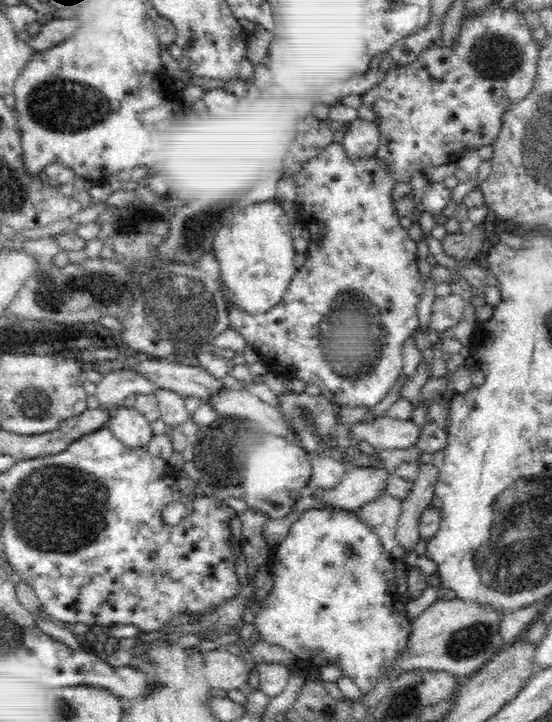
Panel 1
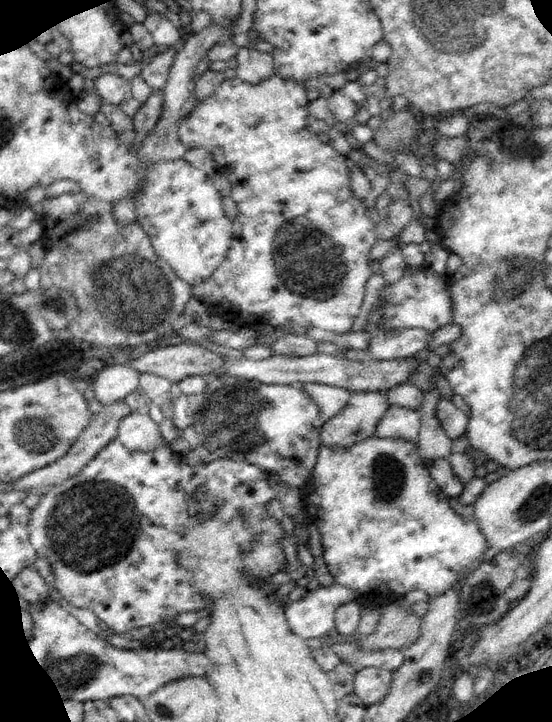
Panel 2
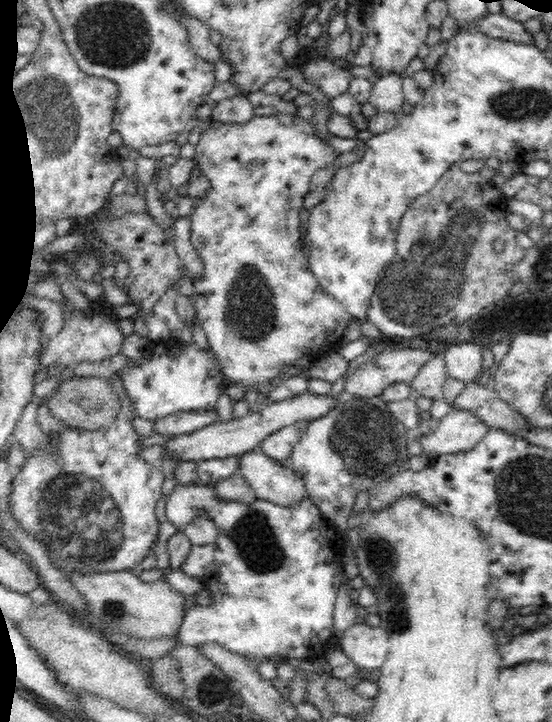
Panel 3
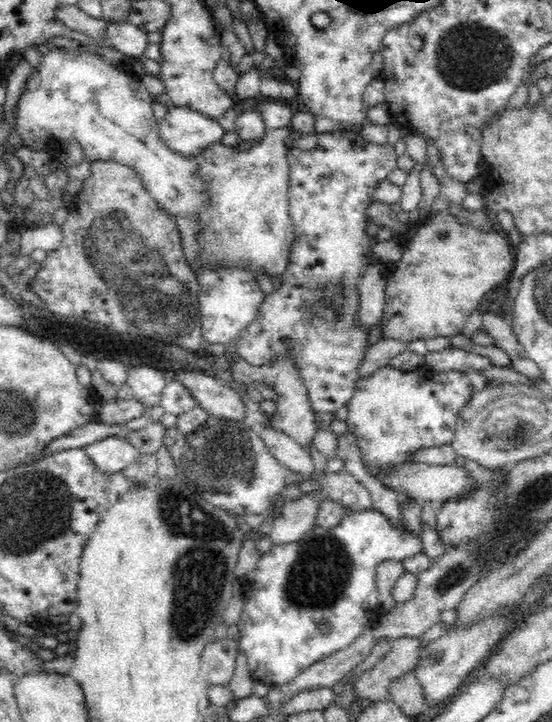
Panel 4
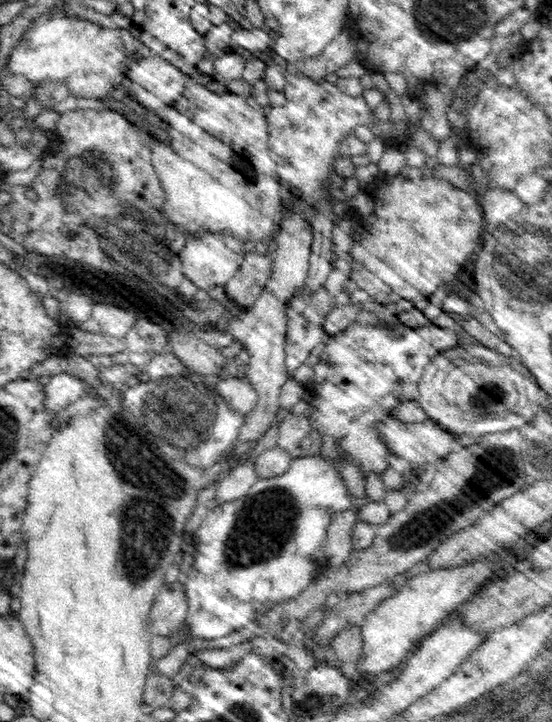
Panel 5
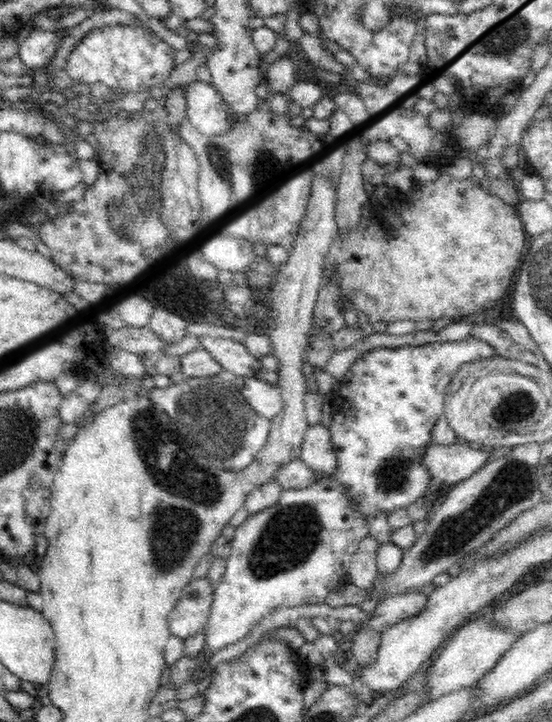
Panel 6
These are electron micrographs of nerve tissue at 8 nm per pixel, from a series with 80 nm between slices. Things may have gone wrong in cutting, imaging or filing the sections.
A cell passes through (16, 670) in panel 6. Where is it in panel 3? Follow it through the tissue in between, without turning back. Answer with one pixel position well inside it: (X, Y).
(524, 696)

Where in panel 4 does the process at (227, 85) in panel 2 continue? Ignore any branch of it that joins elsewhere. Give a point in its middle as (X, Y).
(329, 188)

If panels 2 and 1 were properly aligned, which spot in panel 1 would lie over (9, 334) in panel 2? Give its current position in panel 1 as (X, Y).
(44, 296)

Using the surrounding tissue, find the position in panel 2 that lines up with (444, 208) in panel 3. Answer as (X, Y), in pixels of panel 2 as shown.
(89, 226)

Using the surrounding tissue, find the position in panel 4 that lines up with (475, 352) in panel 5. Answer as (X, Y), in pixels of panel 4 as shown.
(510, 385)

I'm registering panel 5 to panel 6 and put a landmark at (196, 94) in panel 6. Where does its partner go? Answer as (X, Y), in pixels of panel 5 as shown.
(140, 74)

